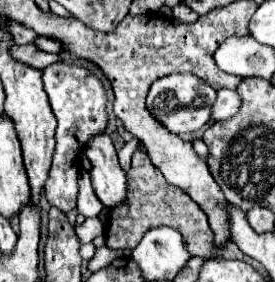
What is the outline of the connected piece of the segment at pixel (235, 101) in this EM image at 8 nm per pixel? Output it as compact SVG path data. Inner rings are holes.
M221 88L217 102L213 104L213 122L217 120L227 120L241 108L241 94L237 90L227 90Z

